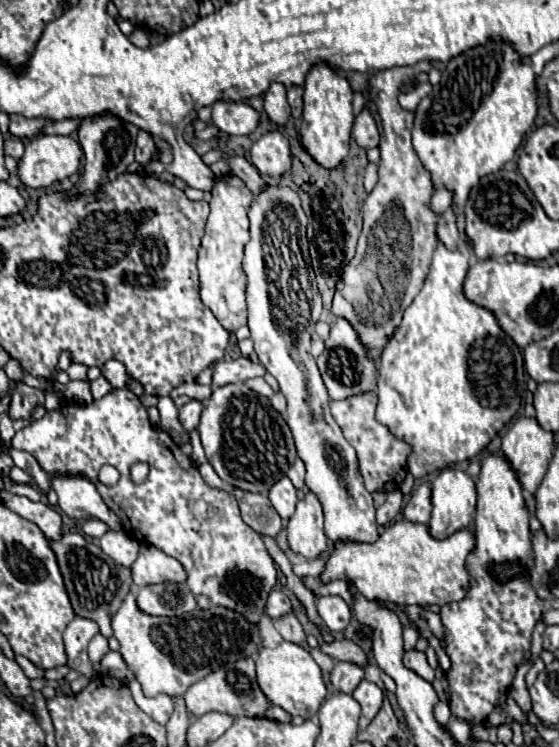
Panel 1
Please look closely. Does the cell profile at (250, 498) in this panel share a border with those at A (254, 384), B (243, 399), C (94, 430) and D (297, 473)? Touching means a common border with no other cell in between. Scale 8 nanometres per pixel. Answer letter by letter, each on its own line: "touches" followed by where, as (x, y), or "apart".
A: apart
B: touches (247, 490)
C: touches (240, 513)
D: apart

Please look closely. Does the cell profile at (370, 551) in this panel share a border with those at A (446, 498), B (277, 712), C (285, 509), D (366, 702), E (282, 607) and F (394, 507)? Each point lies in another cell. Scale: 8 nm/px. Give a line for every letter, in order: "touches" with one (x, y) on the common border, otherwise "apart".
A: touches (446, 537)
B: apart
C: apart
D: apart
E: apart
F: touches (391, 522)

